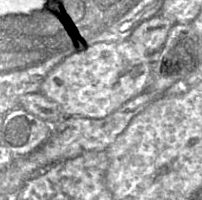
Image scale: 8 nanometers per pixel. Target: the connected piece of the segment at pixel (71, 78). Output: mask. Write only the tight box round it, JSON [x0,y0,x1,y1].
[40,40,151,119]

